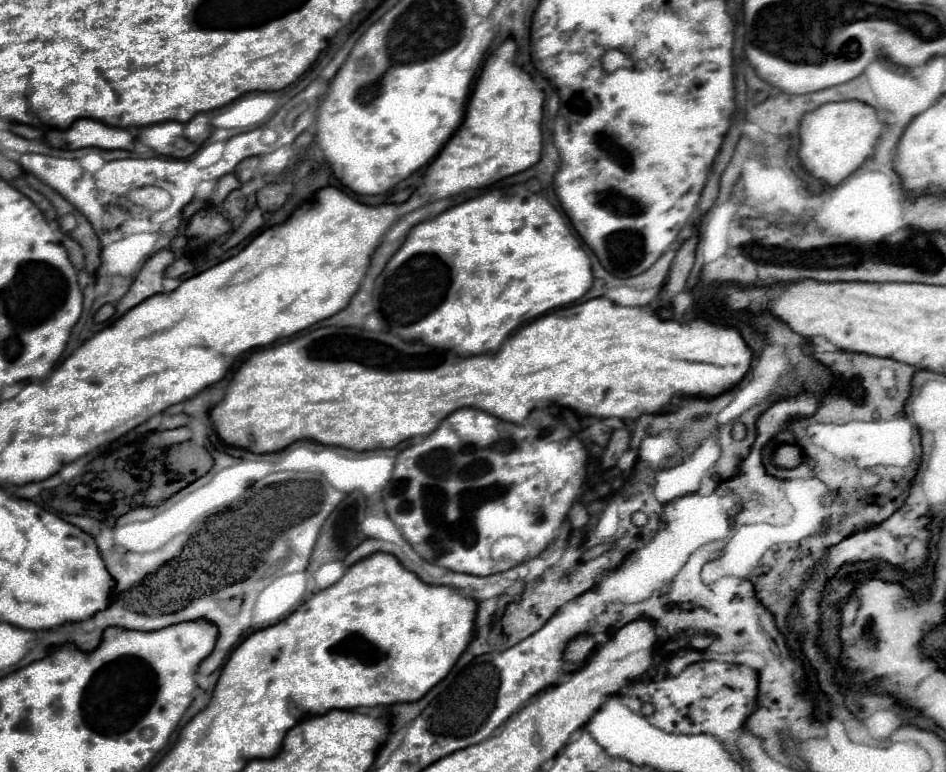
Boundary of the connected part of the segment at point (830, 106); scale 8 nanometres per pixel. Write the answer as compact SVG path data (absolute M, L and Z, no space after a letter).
M850 99L850 101L836 101L836 103L822 103L816 111L804 115L800 123L800 149L798 159L804 171L812 177L826 183L830 189L842 183L852 171L866 163L872 151L878 147L878 141L886 133L888 123L880 121L880 115L874 107Z

